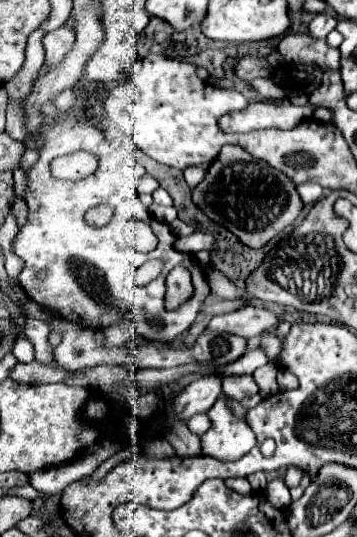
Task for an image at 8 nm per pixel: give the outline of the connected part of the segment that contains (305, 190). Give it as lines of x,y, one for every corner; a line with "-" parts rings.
306,183
306,185
300,185
300,187
298,187
298,193
300,193
300,197
302,197
302,201
304,201
306,205
312,205
312,203
316,203
318,197
320,197
320,187
314,185
314,183

